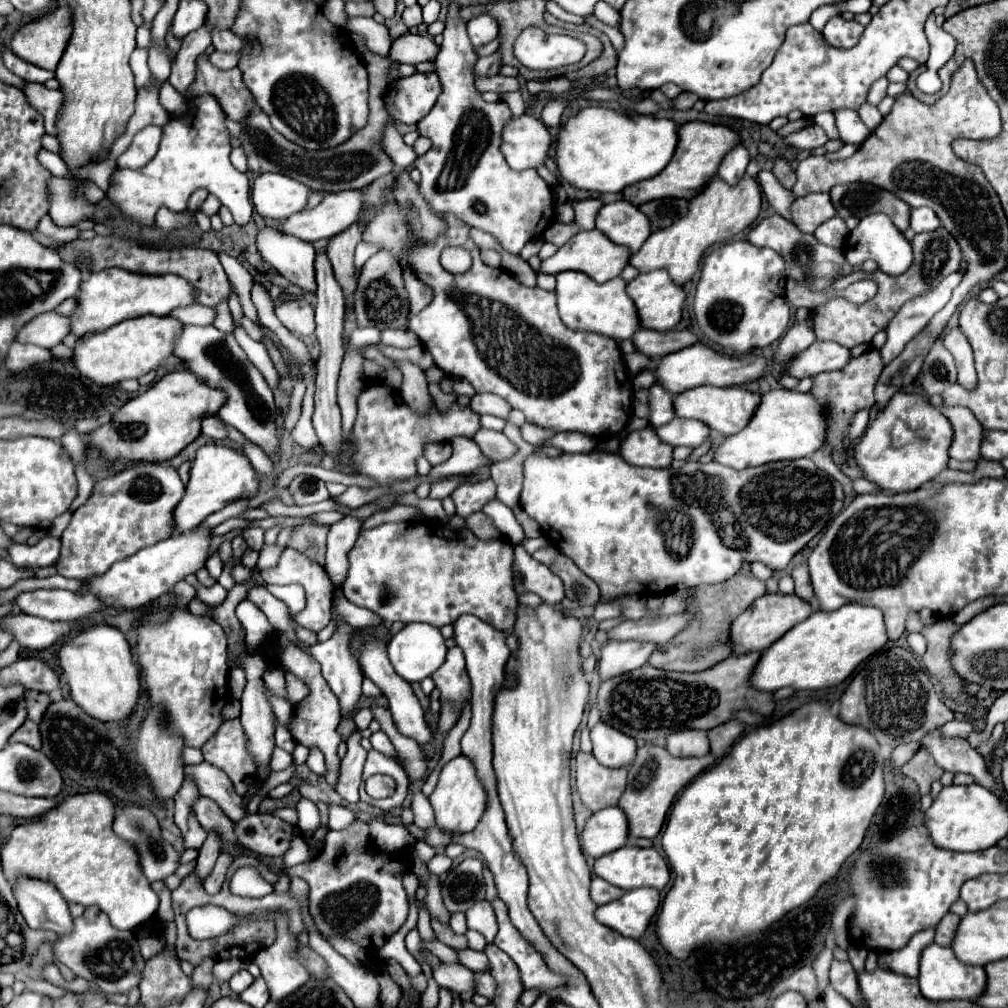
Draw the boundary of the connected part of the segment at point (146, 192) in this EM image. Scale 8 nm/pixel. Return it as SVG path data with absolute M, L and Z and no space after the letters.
M200 96L190 102L190 110L164 126L164 138L158 154L150 164L136 170L116 170L114 184L108 188L108 198L126 216L138 218L142 224L152 224L160 206L168 206L172 212L184 212L190 194L196 188L206 188L226 208L230 208L234 222L244 226L252 216L250 184L246 174L238 172L230 164L230 136L224 128L222 108L212 96Z

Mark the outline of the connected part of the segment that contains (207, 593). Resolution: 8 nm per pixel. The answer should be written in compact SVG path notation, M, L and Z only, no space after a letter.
M186 576L186 582L192 584L192 586L196 588L196 596L198 596L202 602L206 602L208 606L216 606L216 604L224 602L224 598L228 596L228 590L222 588L218 582L216 582L212 588L204 588L204 586L200 586L198 580L196 580L196 576Z

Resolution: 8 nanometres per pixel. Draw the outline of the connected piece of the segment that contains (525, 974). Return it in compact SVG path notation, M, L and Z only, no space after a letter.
M492 900L492 908L498 918L498 934L494 938L494 944L504 950L520 968L520 978L524 988L540 988L542 992L562 986L564 978L554 974L542 960L542 956L520 936L520 932L514 928L514 924L508 918L506 904L502 900Z

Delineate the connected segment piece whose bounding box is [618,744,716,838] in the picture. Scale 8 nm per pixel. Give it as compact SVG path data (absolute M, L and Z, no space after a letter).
M646 744L638 748L638 756L634 764L628 770L628 786L622 794L618 808L628 818L628 838L656 838L662 830L666 812L670 804L674 802L678 790L682 790L688 782L692 782L702 770L712 766L716 760L714 756L702 756L702 758L676 758L666 752L662 746Z

